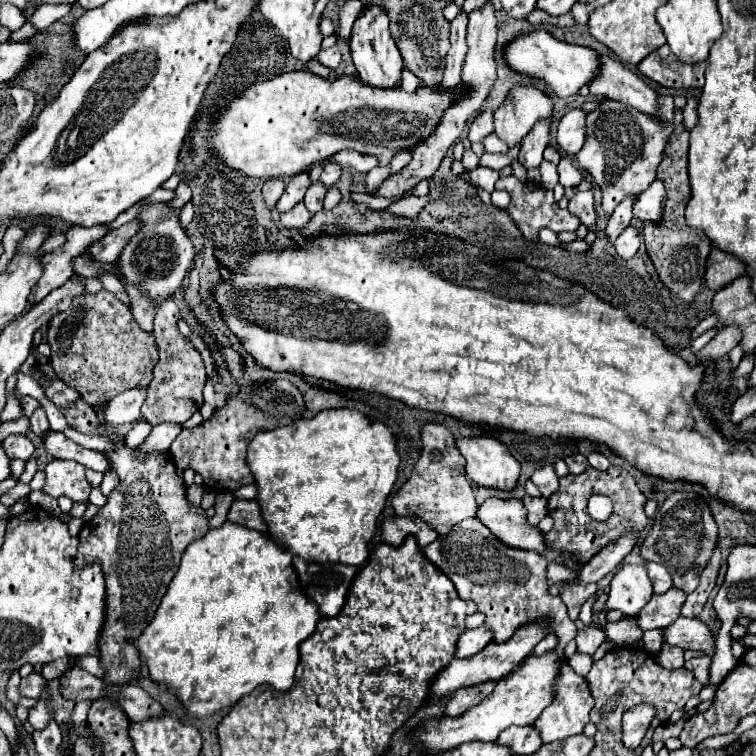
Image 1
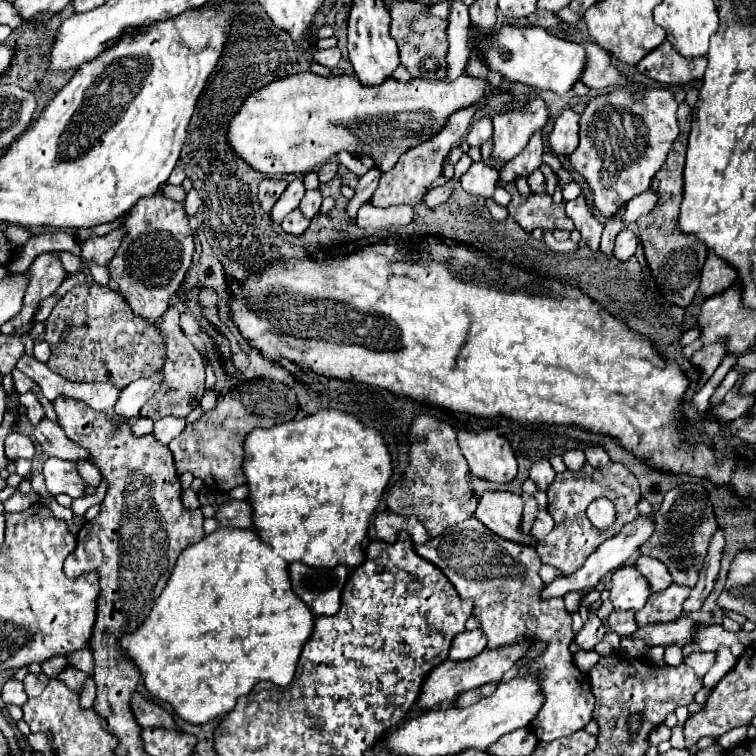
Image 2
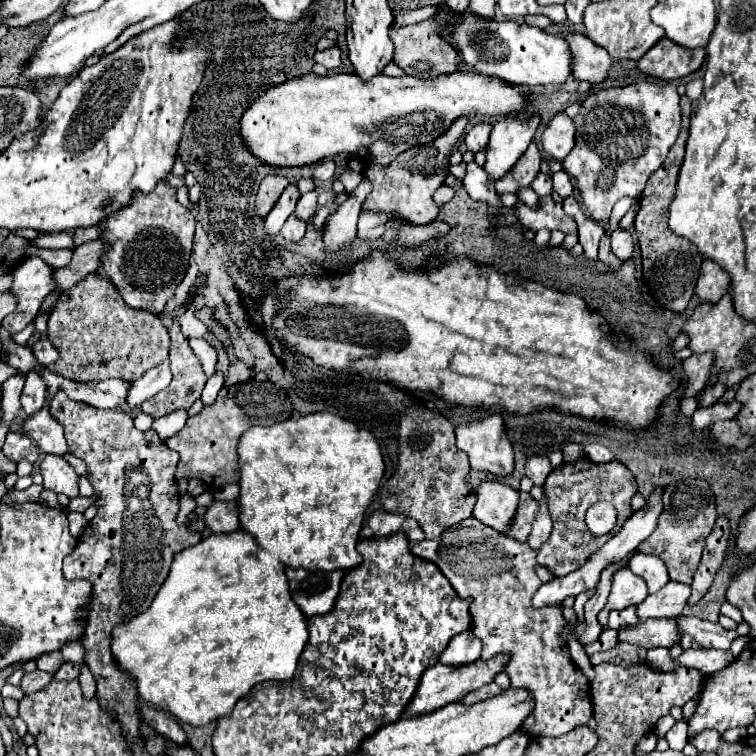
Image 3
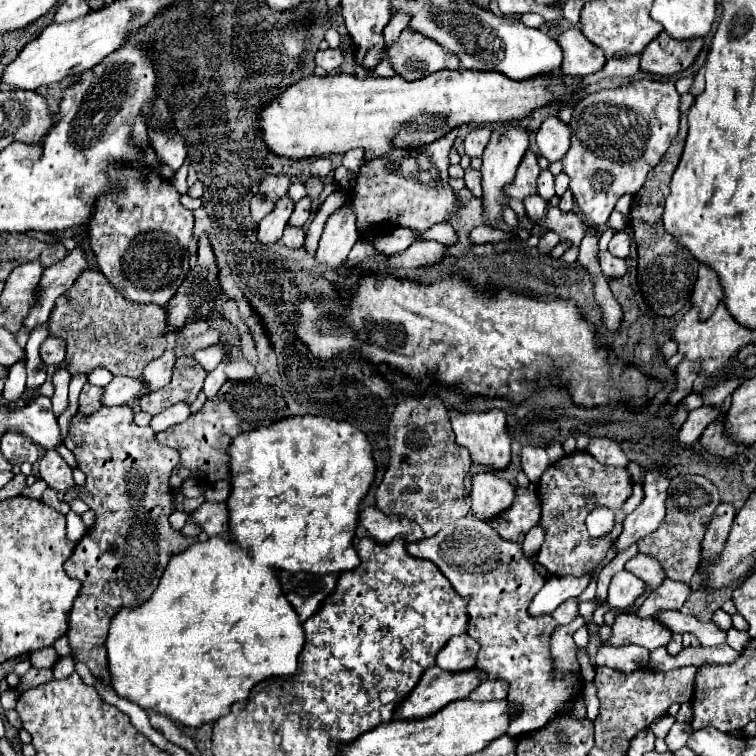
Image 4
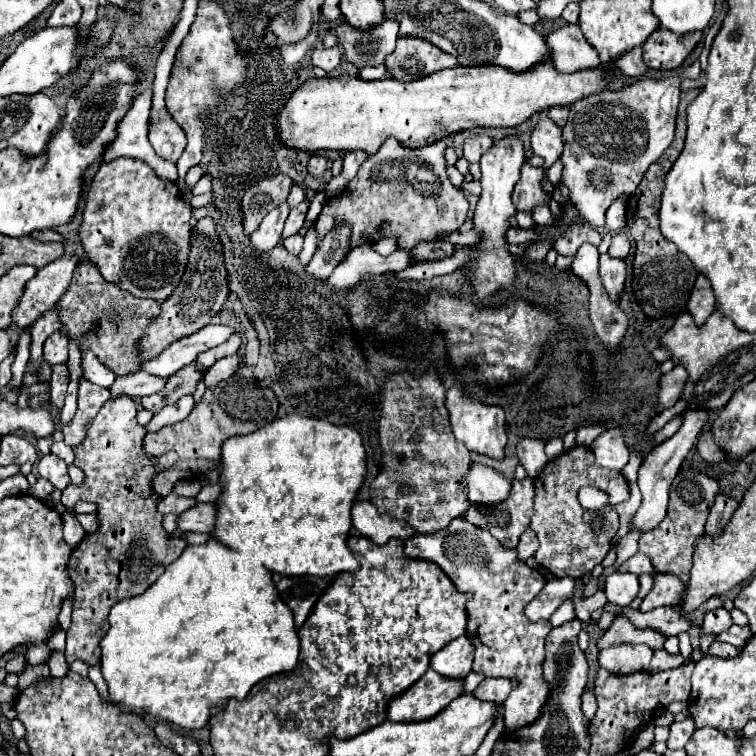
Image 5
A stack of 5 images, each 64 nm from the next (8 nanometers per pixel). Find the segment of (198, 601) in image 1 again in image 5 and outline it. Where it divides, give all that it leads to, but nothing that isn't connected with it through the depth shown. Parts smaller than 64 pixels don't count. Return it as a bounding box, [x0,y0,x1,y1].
[100,540,300,730]

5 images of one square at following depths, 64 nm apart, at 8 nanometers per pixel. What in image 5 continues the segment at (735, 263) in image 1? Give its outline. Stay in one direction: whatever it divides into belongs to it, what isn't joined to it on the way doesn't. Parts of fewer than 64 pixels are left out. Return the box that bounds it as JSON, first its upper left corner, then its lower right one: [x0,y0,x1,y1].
[686,276,716,324]

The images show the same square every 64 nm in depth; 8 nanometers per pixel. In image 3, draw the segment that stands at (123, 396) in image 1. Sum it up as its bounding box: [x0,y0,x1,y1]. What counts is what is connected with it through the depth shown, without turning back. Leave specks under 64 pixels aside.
[128,358,170,408]

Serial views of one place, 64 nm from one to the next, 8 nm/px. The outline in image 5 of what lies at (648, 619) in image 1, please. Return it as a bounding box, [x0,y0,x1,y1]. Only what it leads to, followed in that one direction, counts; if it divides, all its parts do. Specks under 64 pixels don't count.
[640,572,684,612]

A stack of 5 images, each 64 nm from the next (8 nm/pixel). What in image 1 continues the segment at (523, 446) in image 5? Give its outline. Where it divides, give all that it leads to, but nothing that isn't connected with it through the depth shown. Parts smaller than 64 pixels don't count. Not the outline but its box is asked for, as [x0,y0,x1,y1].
[530,464,558,498]

